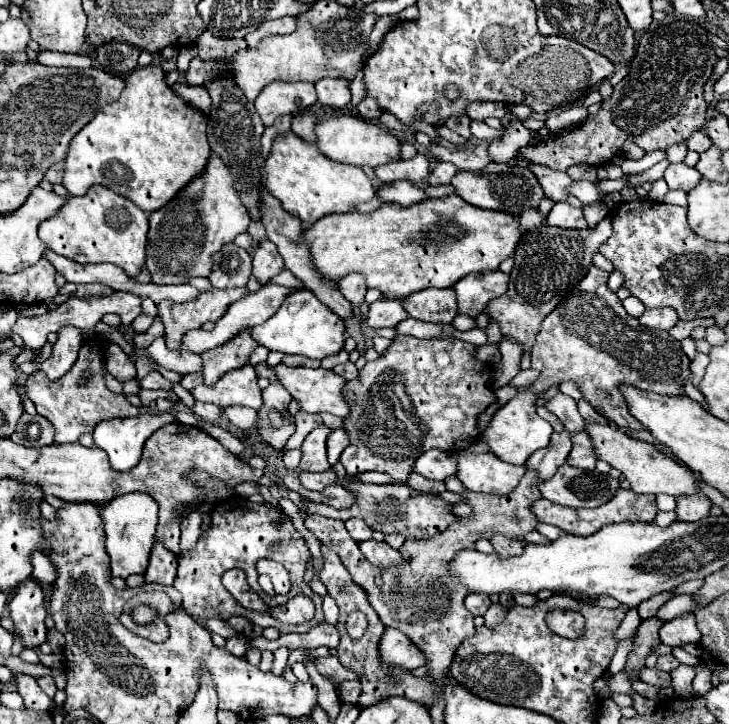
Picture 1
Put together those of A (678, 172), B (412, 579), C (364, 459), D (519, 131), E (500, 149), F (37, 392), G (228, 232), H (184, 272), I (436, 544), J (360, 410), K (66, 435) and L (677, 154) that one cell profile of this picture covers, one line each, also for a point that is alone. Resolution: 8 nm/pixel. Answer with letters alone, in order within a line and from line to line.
A
B I
C J
D E
F K
G H
L

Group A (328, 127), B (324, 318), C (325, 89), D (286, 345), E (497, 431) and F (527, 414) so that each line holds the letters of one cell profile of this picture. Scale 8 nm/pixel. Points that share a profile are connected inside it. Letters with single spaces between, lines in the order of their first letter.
A
B D
C
E F

